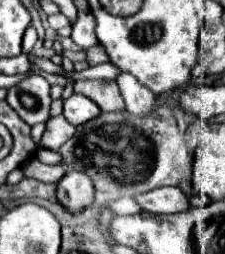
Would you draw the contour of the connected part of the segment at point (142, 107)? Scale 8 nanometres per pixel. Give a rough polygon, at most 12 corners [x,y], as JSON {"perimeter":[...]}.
{"perimeter":[[133,75],[117,77],[127,111],[147,117],[155,111],[155,95]]}

